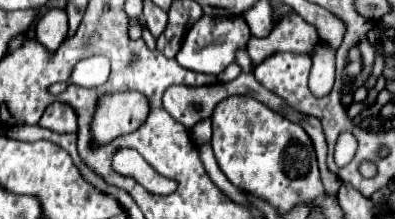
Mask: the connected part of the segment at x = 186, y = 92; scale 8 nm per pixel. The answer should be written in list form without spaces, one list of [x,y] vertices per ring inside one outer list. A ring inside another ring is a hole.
[[[241,73],[229,83],[215,83],[215,85],[203,85],[203,87],[171,85],[163,93],[163,109],[185,127],[193,127],[195,123],[209,119],[217,103],[233,95],[251,95],[261,101],[261,95],[265,95],[265,89],[259,83],[255,83],[253,73],[249,75]]]

